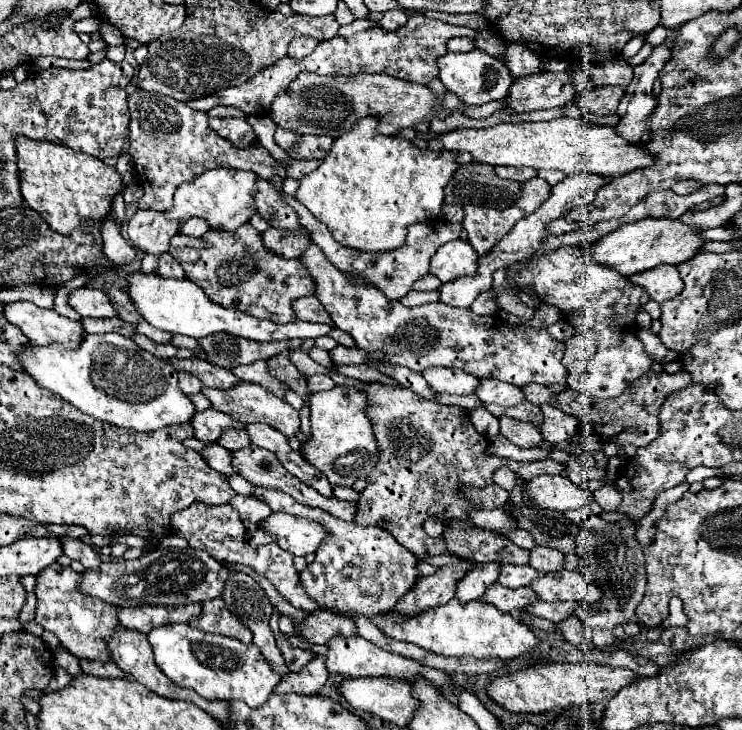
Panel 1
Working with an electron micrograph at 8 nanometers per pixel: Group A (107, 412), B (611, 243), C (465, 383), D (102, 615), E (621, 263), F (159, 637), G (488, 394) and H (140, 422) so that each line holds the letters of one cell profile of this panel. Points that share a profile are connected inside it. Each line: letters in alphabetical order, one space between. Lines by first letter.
A H
B E
C
D
F
G

